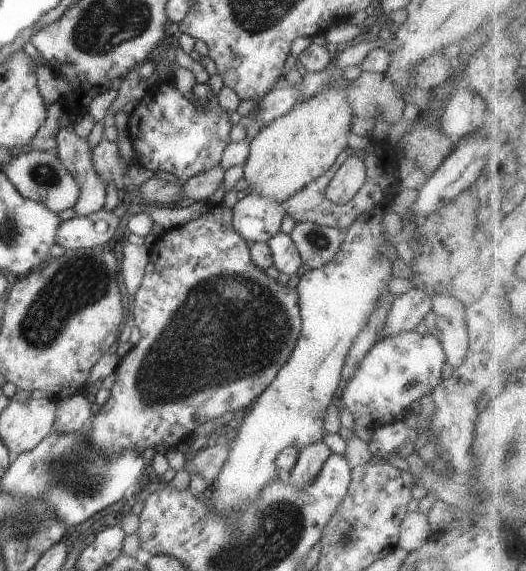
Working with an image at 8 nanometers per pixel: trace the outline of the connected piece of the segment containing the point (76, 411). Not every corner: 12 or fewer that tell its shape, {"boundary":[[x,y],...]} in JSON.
{"boundary":[[86,393],[57,401],[54,431],[79,432],[91,417]]}

